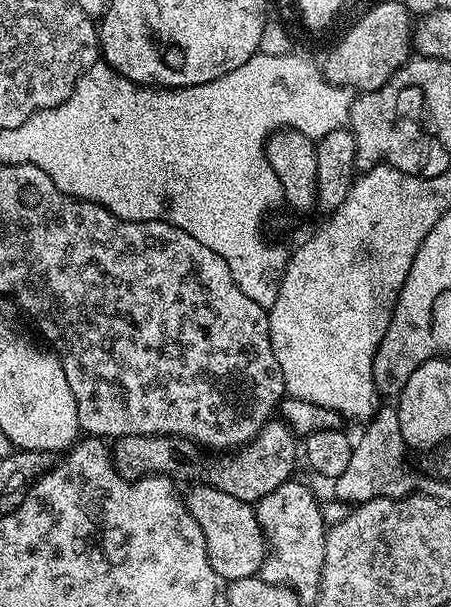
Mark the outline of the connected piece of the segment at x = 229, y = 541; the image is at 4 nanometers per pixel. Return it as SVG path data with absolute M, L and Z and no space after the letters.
M209 486L201 487L192 489L188 494L185 493L184 499L186 509L192 514L192 518L196 518L196 526L200 526L204 534L208 558L219 581L229 582L236 578L259 575L267 558L268 549L253 507L240 502L240 498L224 494L224 490L216 490Z

